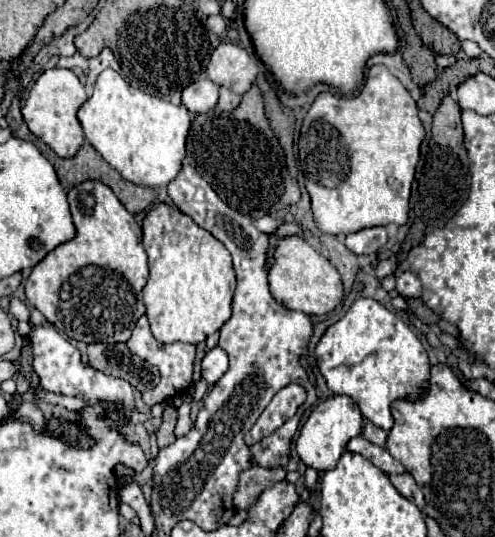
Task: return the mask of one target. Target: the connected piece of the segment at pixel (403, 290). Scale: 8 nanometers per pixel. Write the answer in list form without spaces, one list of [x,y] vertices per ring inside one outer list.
[[[403,273],[396,277],[396,291],[399,291],[401,297],[421,297],[422,286],[419,283],[419,277],[413,273]]]

